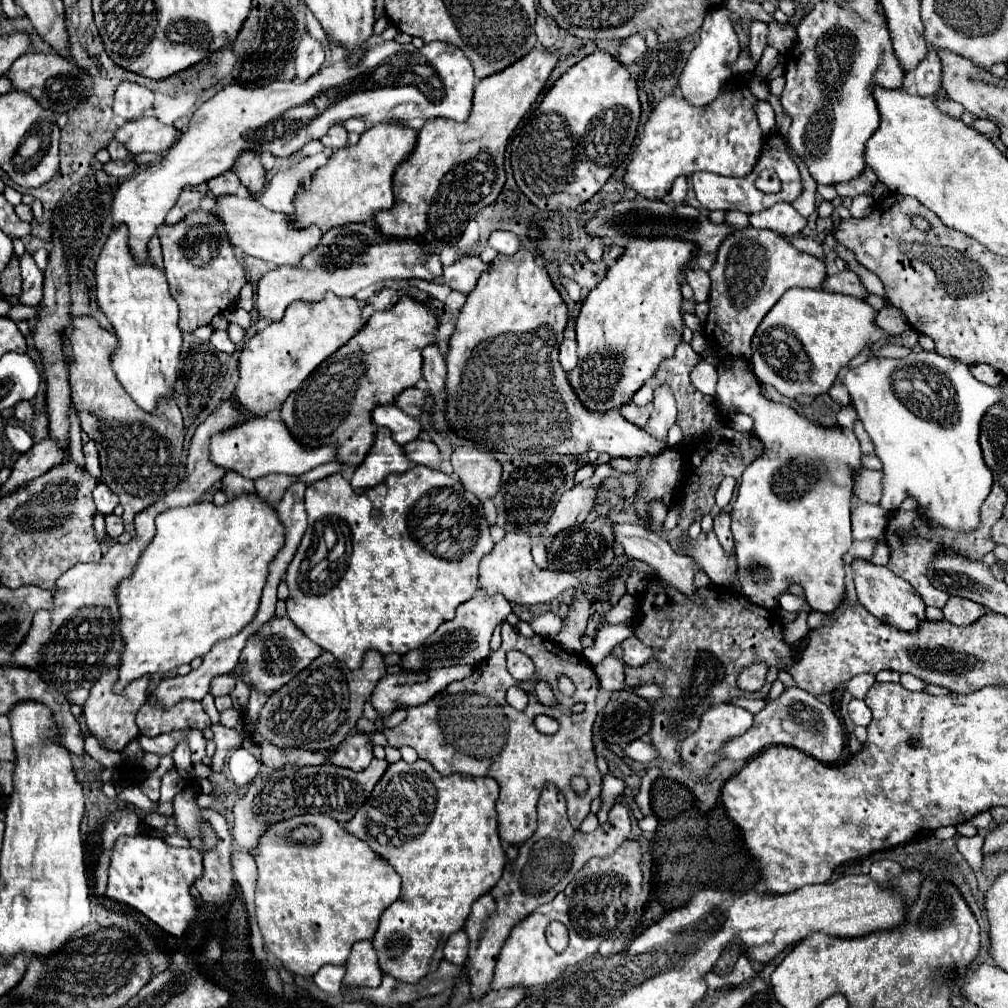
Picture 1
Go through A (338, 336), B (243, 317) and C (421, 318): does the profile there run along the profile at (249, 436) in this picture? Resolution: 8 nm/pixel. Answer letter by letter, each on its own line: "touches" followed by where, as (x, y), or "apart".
A: touches (263, 416)
B: apart
C: touches (301, 444)

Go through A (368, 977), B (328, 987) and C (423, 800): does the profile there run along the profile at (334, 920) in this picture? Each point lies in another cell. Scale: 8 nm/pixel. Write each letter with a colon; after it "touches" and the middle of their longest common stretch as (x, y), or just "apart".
A: touches (352, 946)
B: touches (328, 964)
C: touches (387, 862)

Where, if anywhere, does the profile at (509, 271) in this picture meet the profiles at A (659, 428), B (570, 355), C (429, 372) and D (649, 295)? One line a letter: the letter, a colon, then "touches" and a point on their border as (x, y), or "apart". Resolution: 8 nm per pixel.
A: touches (653, 435)
B: touches (558, 355)
C: touches (446, 373)
D: touches (581, 402)

